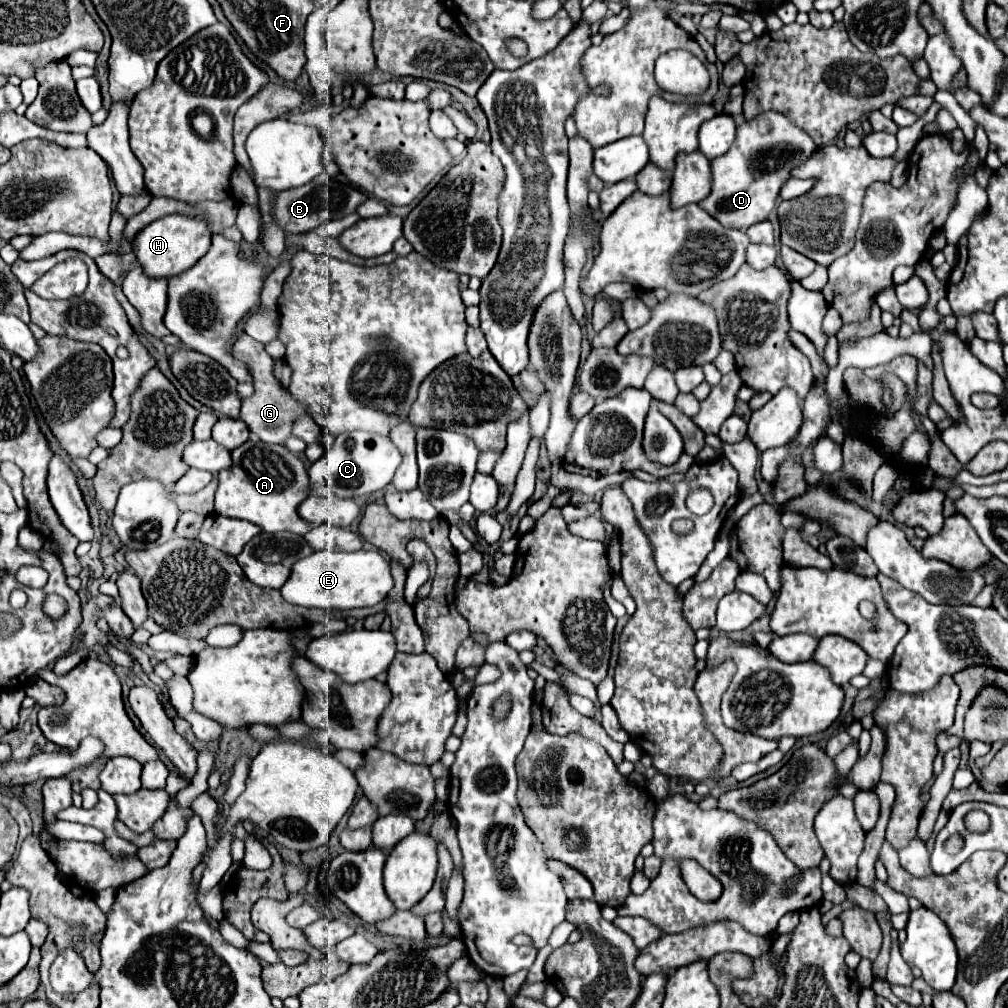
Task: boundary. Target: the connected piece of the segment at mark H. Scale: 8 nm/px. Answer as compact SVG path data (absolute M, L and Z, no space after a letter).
M167 215L163 219L153 221L145 229L139 231L135 237L135 255L141 263L143 271L149 277L173 277L179 271L185 271L187 267L193 267L211 247L211 231L205 221L199 217L189 215Z

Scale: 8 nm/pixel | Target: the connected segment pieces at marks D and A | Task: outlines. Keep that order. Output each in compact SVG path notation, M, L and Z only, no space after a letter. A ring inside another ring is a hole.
M765 111L753 119L745 119L743 125L737 127L737 139L731 149L711 161L713 189L711 195L705 197L699 205L723 227L745 231L747 227L761 223L769 217L781 187L791 179L789 171L811 159L815 151L817 145L809 137L809 133L803 127L795 125L791 119L787 119L783 113ZM781 143L785 145L781 155L767 163L769 153Z
M249 439L245 445L233 449L231 457L233 465L219 473L219 489L215 493L215 511L219 515L245 519L265 533L291 531L305 535L313 529L297 513L297 507L309 495L309 473L297 455L283 445L265 445L259 439Z

